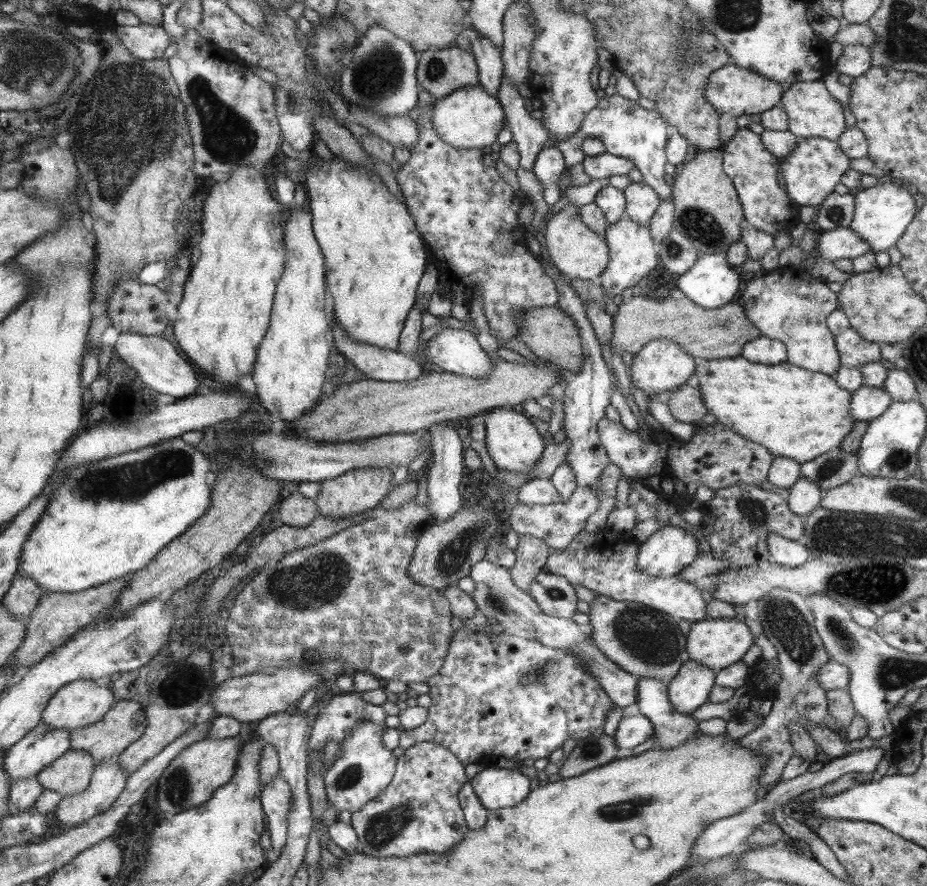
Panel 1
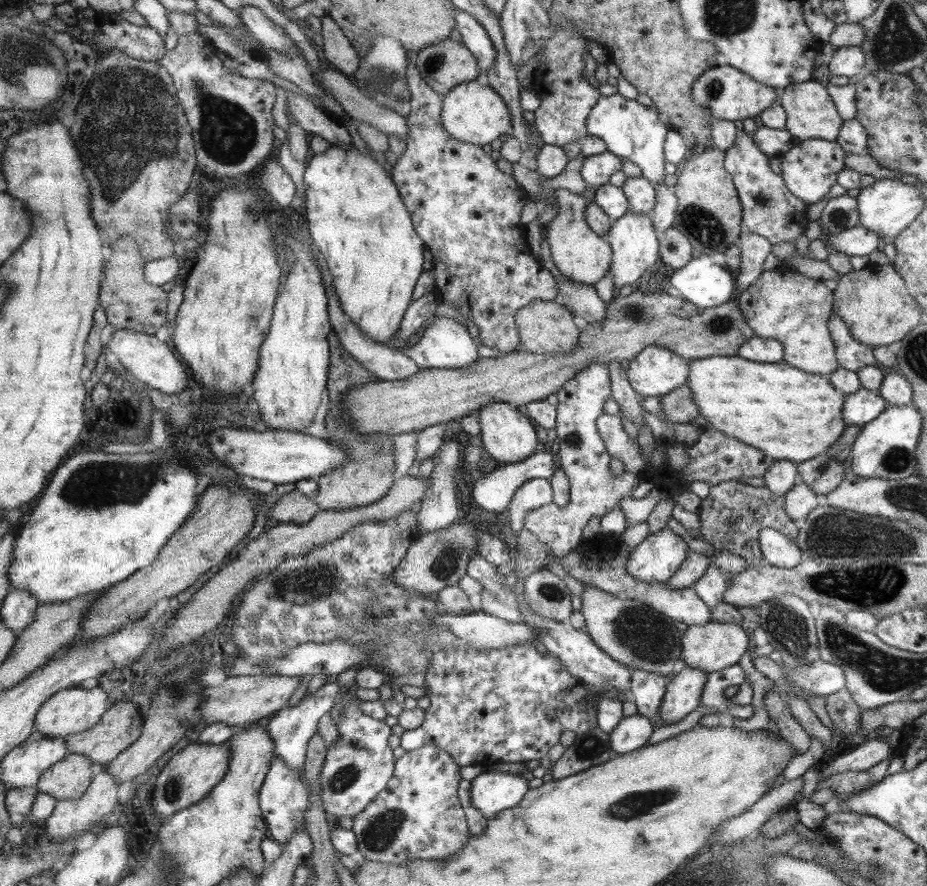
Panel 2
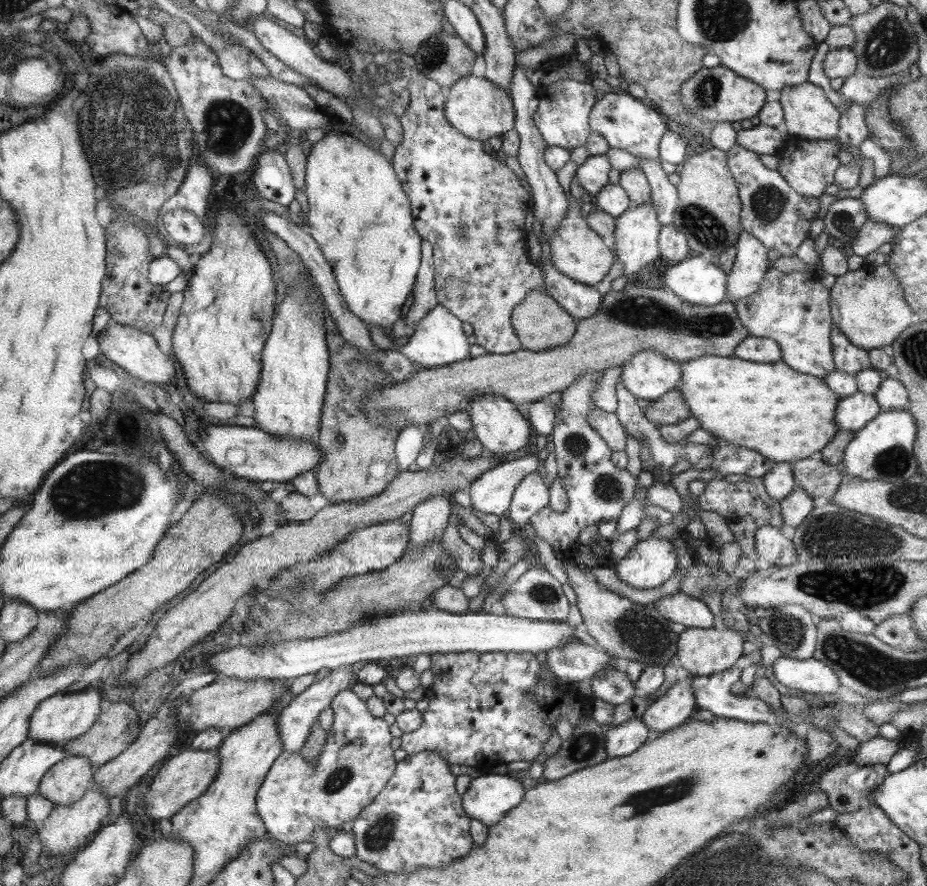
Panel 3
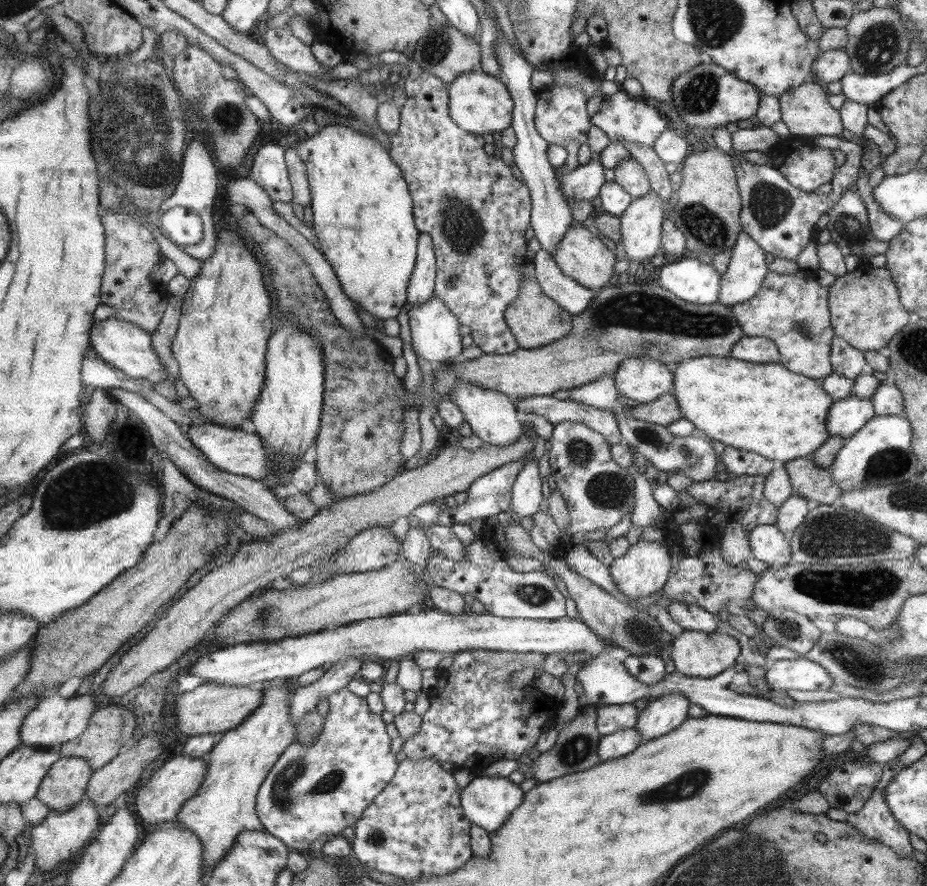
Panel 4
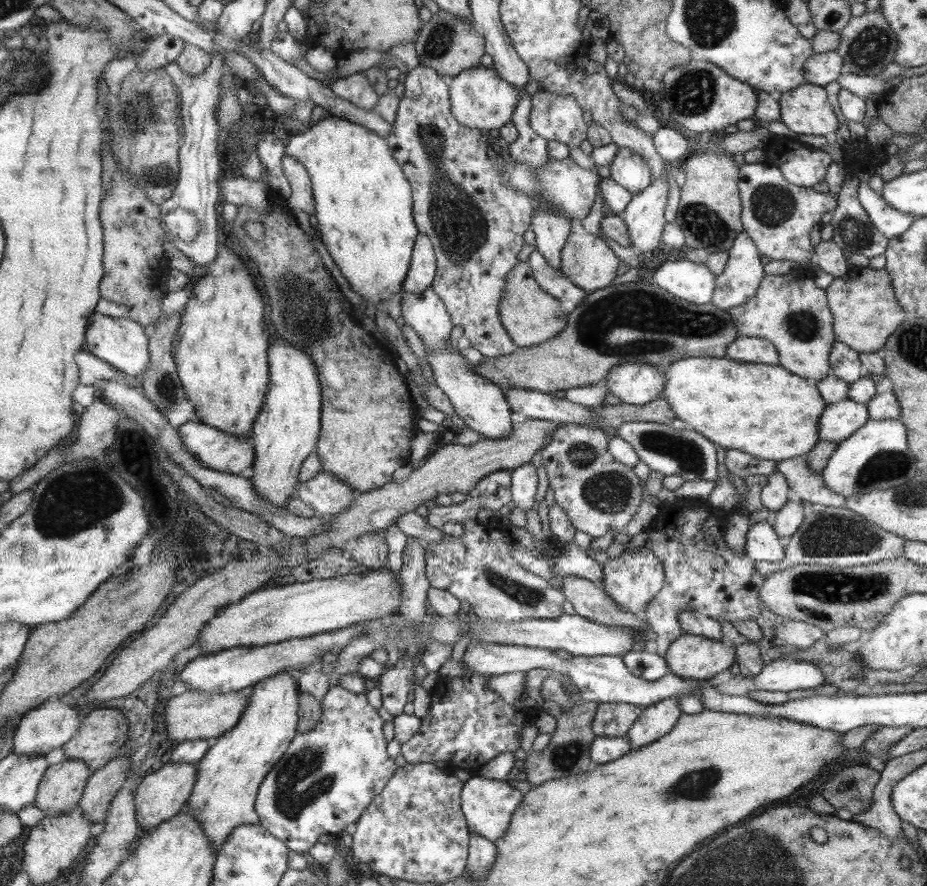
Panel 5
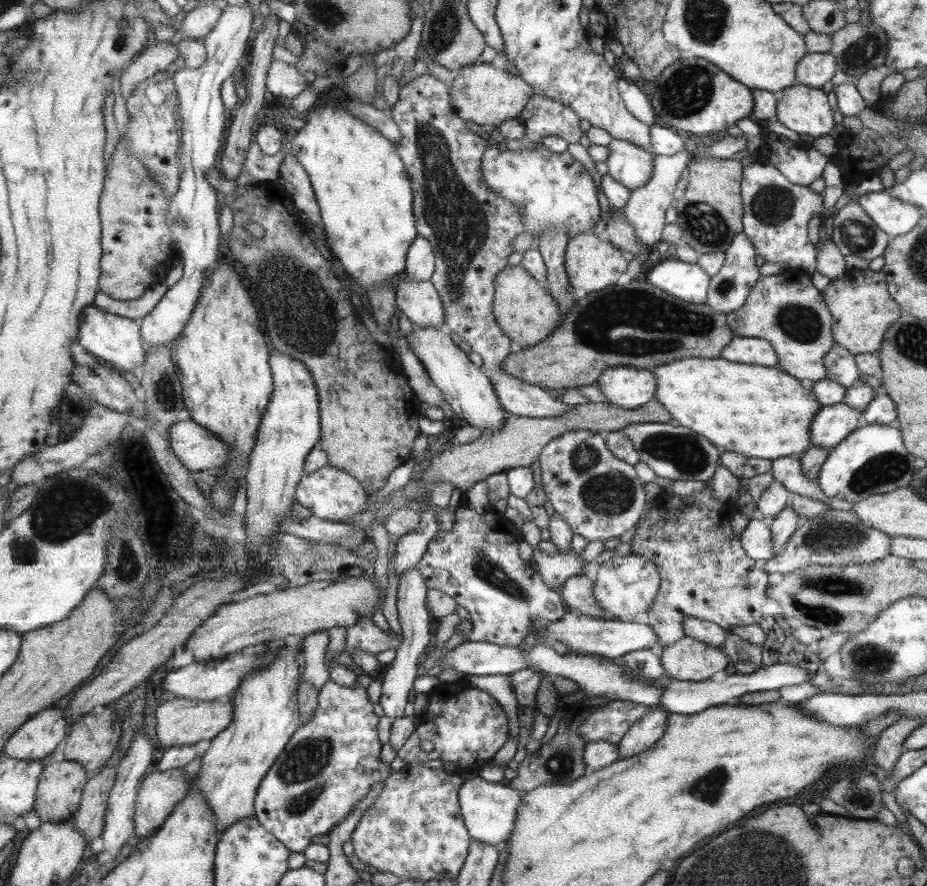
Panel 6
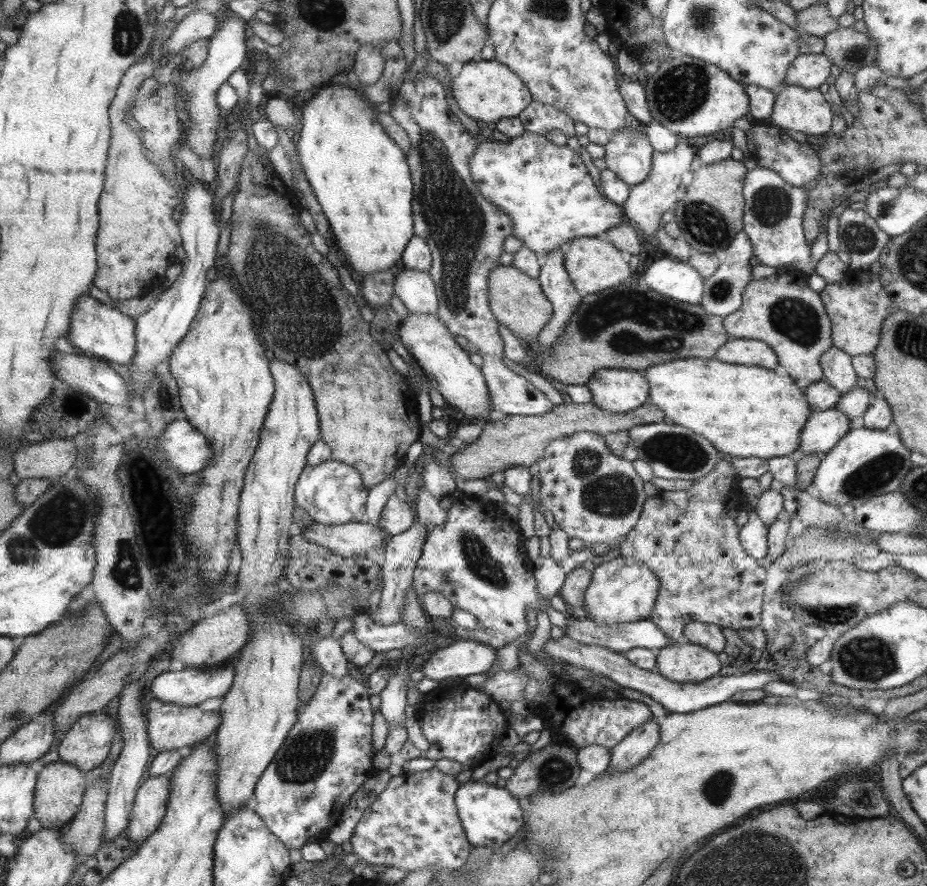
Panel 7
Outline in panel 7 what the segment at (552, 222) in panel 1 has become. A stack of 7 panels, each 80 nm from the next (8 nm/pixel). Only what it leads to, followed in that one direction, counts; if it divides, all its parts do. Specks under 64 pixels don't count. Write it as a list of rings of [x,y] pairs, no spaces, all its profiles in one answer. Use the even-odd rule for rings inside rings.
[[[597,237],[575,238],[564,247],[563,266],[572,285],[581,297],[595,294],[603,289],[613,288],[621,284],[631,274],[630,264],[621,258],[621,252],[615,250],[611,244],[605,244],[605,239]]]

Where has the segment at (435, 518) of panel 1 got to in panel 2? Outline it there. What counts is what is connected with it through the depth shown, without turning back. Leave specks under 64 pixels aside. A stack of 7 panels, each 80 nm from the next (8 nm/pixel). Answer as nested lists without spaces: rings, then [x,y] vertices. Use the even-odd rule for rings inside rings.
[[[449,439],[443,443],[442,449],[438,455],[437,465],[433,466],[433,470],[429,476],[430,485],[424,493],[424,497],[420,500],[420,508],[416,512],[416,536],[419,537],[434,530],[447,528],[460,516],[461,512],[457,508],[458,492],[456,488],[456,477],[458,475],[457,464],[459,464],[459,450],[461,446],[457,441]]]

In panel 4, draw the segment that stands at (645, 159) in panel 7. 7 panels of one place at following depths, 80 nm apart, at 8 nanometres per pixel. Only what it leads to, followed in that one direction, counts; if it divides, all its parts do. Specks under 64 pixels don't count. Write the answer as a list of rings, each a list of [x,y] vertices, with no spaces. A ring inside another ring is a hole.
[[[631,155],[621,160],[613,169],[615,184],[618,184],[633,199],[641,198],[651,190],[648,175]]]

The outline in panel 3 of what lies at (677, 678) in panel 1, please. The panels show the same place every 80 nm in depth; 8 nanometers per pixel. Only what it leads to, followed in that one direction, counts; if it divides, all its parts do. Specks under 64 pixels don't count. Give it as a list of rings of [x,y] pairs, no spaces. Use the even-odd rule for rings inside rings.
[[[692,678],[677,680],[662,696],[657,697],[647,705],[639,718],[648,728],[651,736],[665,733],[683,725],[685,718],[693,712],[696,706],[695,694],[692,693]]]

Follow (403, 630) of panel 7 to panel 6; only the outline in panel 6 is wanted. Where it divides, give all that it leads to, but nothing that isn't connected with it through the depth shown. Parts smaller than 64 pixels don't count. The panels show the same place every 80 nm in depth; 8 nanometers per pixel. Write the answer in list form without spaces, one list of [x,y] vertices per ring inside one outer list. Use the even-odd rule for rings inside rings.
[[[363,617],[346,628],[345,651],[349,654],[354,648],[363,649],[366,653],[377,654],[390,648],[396,649],[402,636],[379,629],[371,618]]]

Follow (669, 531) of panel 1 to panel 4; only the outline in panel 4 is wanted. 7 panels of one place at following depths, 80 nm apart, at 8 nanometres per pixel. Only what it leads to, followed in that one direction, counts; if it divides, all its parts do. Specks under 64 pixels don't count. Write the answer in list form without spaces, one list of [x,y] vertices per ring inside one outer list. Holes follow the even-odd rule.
[[[637,541],[627,547],[623,556],[613,559],[608,566],[608,573],[611,582],[619,589],[619,592],[625,598],[625,602],[628,602],[662,590],[670,568],[671,558],[668,548],[662,544],[662,541]]]

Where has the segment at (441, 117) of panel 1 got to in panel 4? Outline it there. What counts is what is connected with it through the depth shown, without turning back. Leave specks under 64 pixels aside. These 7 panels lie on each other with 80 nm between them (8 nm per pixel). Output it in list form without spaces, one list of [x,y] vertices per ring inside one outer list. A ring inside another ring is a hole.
[[[469,71],[458,74],[447,87],[449,118],[452,118],[461,130],[482,135],[487,132],[500,132],[511,126],[514,102],[509,90],[499,78],[483,71]]]

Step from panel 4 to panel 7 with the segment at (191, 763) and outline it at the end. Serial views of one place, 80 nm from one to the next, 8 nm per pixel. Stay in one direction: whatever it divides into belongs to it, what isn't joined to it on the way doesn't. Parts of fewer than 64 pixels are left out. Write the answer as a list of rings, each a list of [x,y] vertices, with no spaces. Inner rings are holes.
[[[153,776],[144,781],[136,790],[131,826],[125,834],[125,838],[137,845],[156,833],[164,820],[169,794],[171,794],[170,777]]]

